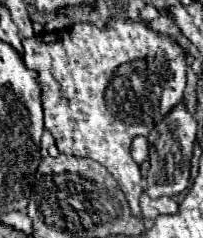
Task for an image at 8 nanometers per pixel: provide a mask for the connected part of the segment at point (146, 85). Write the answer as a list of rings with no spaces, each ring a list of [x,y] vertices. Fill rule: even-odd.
[[[111,17],[103,27],[93,23],[75,23],[61,31],[39,33],[23,39],[23,49],[25,65],[39,73],[39,83],[43,85],[45,129],[53,133],[57,149],[65,155],[89,157],[101,163],[117,179],[131,213],[143,221],[139,207],[139,197],[143,193],[141,173],[129,147],[135,135],[149,135],[149,131],[183,99],[187,73],[185,49],[173,37],[125,17]]]

